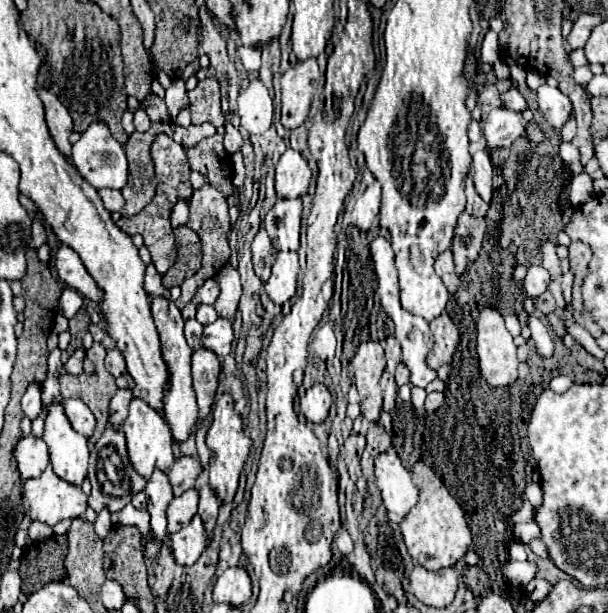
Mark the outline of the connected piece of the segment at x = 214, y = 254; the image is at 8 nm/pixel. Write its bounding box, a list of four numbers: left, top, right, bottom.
[176,183,230,309]

